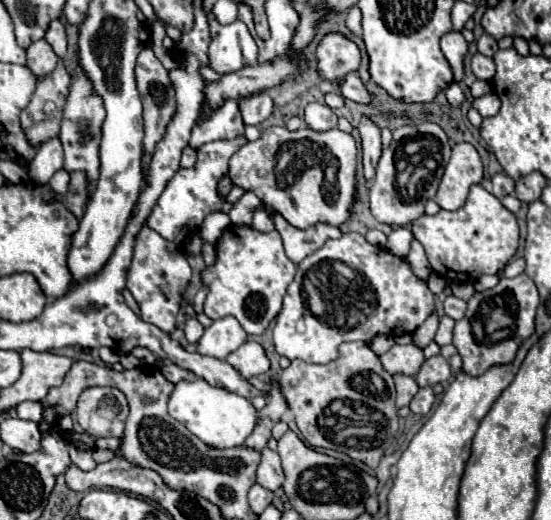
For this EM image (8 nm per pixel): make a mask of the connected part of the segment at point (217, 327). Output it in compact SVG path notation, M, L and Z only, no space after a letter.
M234 316L218 318L212 322L212 326L204 330L202 338L198 340L196 352L204 356L214 356L218 360L226 360L226 356L232 350L236 350L242 342L246 342L246 338L248 334Z

